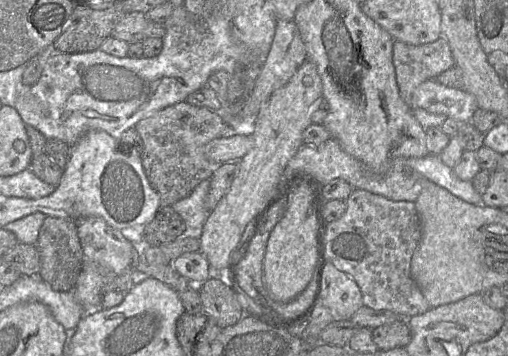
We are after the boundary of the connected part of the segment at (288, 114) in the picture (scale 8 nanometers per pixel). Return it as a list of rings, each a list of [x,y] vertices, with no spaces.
[[[306,59],[291,79],[281,88],[272,93],[265,106],[260,110],[252,125],[242,126],[242,133],[250,133],[253,137],[253,147],[238,161],[238,171],[233,182],[204,224],[200,234],[200,252],[215,269],[231,268],[231,257],[238,247],[241,237],[247,227],[263,214],[276,196],[284,170],[290,159],[303,144],[303,132],[312,123],[310,114],[315,102],[322,97],[322,81],[316,65]]]

